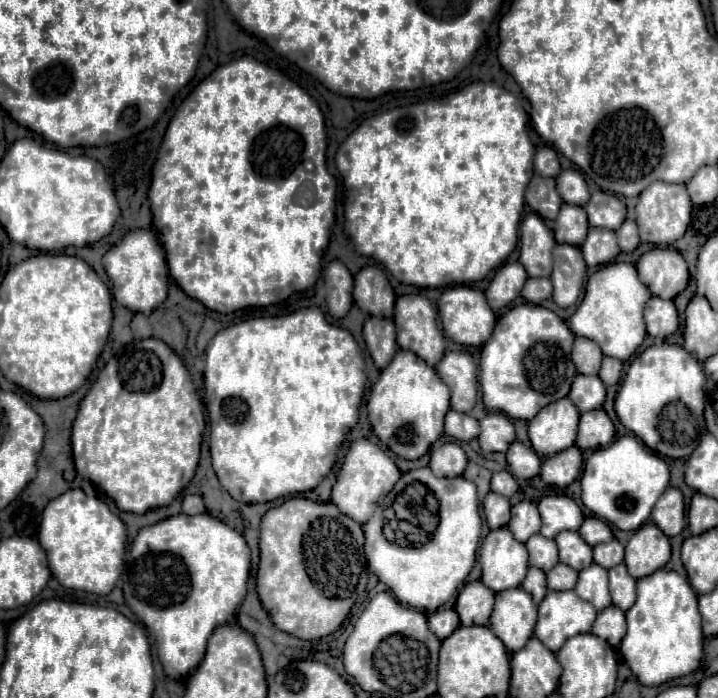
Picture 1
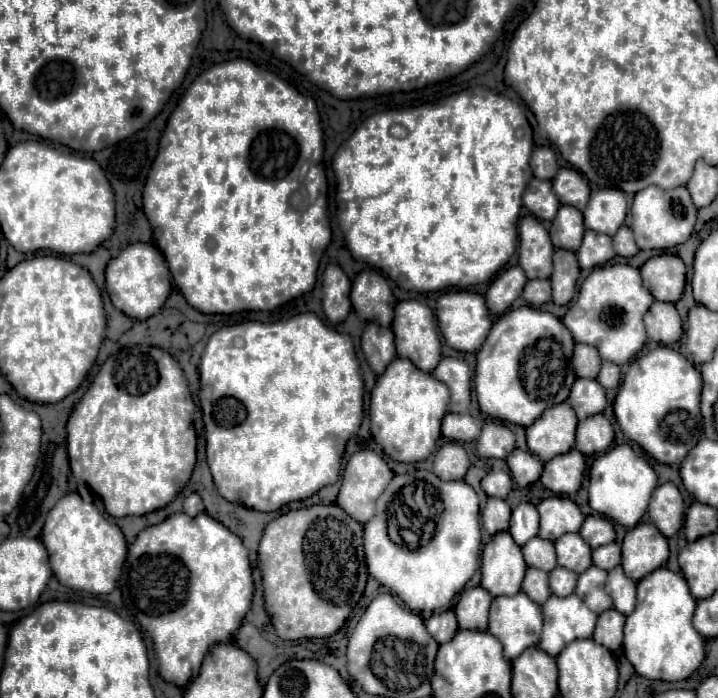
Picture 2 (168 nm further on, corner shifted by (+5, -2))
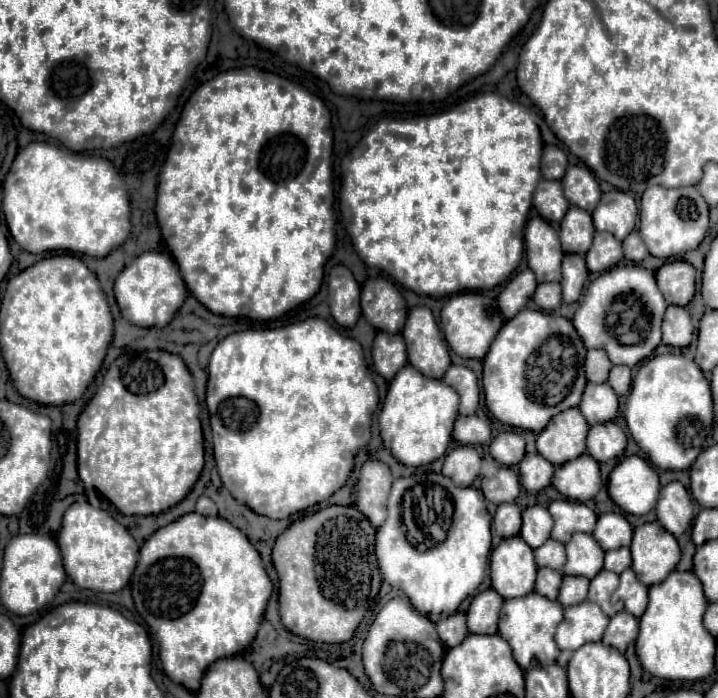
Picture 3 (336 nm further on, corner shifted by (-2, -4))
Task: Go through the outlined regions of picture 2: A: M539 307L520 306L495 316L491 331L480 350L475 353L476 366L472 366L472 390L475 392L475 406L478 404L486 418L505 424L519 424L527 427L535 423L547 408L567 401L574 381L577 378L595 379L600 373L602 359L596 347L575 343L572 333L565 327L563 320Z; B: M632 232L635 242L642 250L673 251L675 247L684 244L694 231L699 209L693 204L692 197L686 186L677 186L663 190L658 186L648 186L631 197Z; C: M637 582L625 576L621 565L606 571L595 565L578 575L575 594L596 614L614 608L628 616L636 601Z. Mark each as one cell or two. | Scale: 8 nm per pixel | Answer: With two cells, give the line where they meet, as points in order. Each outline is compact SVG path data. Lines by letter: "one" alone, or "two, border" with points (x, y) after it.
A: two, border (575, 343), (571, 355), (571, 365), (577, 377)
B: one
C: two, border (608, 571), (604, 589), (611, 598), (613, 606)

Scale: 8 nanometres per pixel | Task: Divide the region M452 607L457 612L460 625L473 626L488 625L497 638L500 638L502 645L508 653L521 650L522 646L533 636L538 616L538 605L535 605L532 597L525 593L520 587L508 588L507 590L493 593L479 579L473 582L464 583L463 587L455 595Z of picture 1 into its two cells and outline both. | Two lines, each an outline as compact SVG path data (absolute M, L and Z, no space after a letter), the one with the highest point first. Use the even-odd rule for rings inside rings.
M479 579L464 583L455 595L454 602L457 600L457 604L452 604L460 625L488 625L494 609L494 596L493 590L487 588Z
M520 587L498 591L488 628L500 638L508 653L521 650L533 636L538 616L538 605Z

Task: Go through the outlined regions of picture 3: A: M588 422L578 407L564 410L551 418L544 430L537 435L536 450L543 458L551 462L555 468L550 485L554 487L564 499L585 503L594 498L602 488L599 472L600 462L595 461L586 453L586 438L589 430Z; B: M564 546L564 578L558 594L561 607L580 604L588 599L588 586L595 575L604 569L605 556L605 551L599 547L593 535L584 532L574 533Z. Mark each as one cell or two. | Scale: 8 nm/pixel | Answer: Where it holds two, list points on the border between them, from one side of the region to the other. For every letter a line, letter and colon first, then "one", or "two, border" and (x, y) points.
A: two, border (585, 453), (583, 452), (555, 468)
B: two, border (564, 575), (583, 575), (589, 581)

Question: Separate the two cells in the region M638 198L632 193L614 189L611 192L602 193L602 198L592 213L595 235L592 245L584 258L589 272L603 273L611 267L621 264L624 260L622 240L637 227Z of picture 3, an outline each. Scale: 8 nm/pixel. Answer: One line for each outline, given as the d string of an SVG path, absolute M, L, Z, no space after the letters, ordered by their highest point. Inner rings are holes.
M614 189L602 193L602 198L592 213L596 232L612 234L622 241L637 227L638 198L632 193Z
M596 232L586 255L589 272L603 273L624 260L622 241L612 234Z

